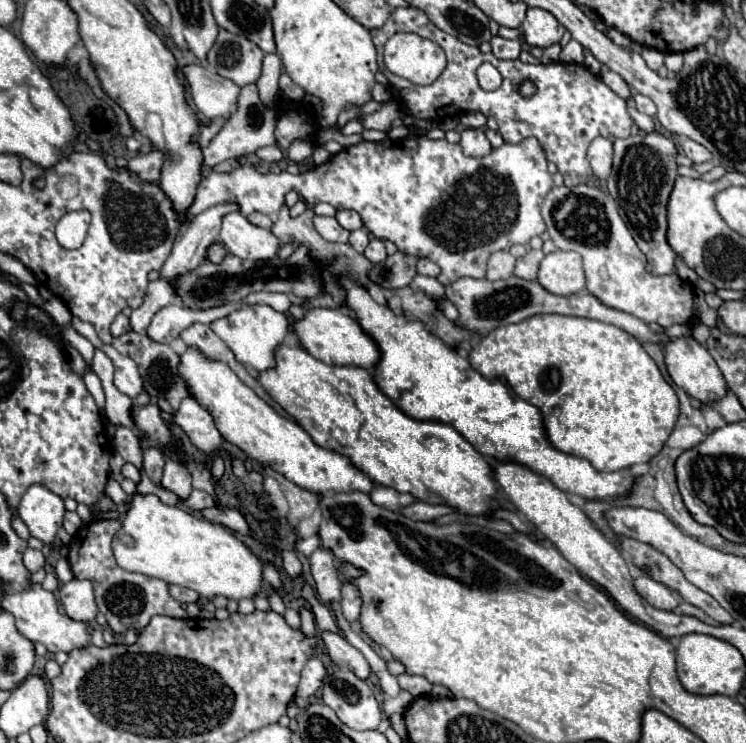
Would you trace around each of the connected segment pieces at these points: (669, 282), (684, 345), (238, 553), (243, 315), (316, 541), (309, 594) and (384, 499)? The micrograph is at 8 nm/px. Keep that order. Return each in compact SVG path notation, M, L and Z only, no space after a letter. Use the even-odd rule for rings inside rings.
M577 185L577 187L553 187L545 201L543 201L543 219L547 225L547 231L553 239L553 243L563 249L563 251L577 251L583 257L583 267L585 267L585 277L587 277L587 289L591 295L595 295L601 303L631 313L647 323L657 323L661 327L671 327L675 323L681 325L691 325L693 317L695 317L695 289L691 287L689 281L681 279L677 273L671 275L651 275L647 271L647 259L641 253L641 249L637 247L635 239L631 237L627 225L623 223L623 219L617 213L617 205L615 201L605 195L601 189L597 187L589 187L589 185Z
M693 337L689 339L673 339L669 341L665 347L665 363L667 363L667 371L673 379L673 383L681 389L687 389L685 393L701 403L715 403L719 399L723 399L729 391L727 387L727 381L723 377L723 373L719 371L715 359L709 355L709 351L697 343Z
M135 495L131 499L131 509L123 519L123 527L117 531L113 539L113 553L117 563L125 571L137 571L161 581L189 587L197 591L203 599L213 599L223 595L227 599L253 599L261 591L263 581L263 561L227 527L211 523L203 517L197 517L181 507L167 507L159 501L157 495Z
M249 305L239 311L233 311L229 317L217 319L215 323L211 323L211 329L223 339L223 343L233 351L235 359L241 365L261 373L275 367L275 349L285 341L287 317L271 309L269 305Z
M315 533L315 535L311 535L311 537L307 537L307 539L297 539L295 541L295 549L299 551L299 553L303 553L305 557L311 557L311 553L317 549L321 545L321 537Z
M305 585L301 593L303 593L303 597L307 599L307 603L311 605L311 611L313 611L313 615L315 615L315 623L317 623L317 627L319 627L321 631L333 631L333 633L339 633L339 627L337 627L337 623L335 623L333 611L331 611L325 603L321 603L321 601L317 599L315 591L313 591L309 585Z
M373 487L373 491L369 493L371 501L379 507L385 507L385 509L391 509L391 511L399 511L411 503L415 503L415 499L407 493L397 493L395 489L391 487Z

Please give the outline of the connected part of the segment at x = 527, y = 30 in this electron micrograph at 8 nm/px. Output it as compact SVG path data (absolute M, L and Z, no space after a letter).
M531 7L527 11L527 17L521 25L521 31L523 31L523 37L525 41L533 47L549 47L549 45L555 45L561 41L563 33L565 33L565 27L545 9L537 9L537 7Z

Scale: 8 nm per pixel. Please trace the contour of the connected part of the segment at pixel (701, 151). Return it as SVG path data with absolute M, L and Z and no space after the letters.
M683 139L681 141L681 147L683 147L683 153L691 161L695 161L695 163L705 163L705 161L711 159L711 153L703 145L699 145L697 141L693 141L693 139Z

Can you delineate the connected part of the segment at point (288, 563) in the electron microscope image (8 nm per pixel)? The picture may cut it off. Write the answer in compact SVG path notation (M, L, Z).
M279 551L279 555L283 559L283 569L287 571L287 575L291 579L301 577L301 561L297 559L297 553L295 551Z

